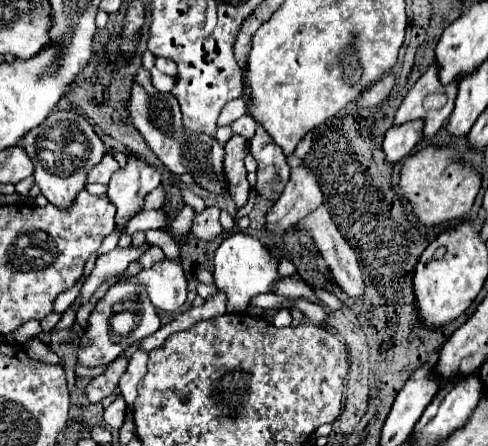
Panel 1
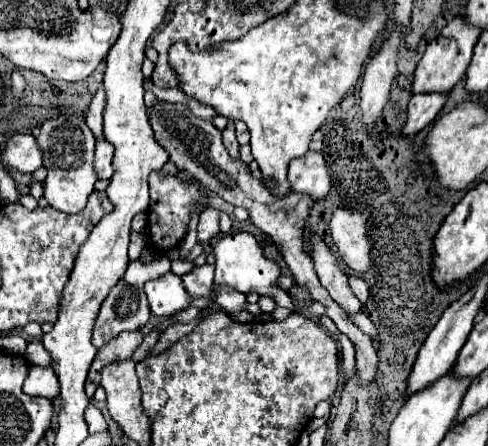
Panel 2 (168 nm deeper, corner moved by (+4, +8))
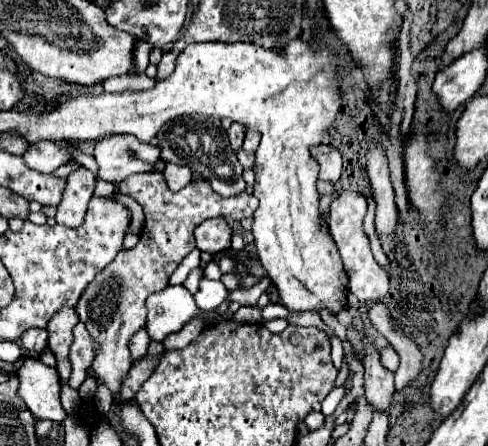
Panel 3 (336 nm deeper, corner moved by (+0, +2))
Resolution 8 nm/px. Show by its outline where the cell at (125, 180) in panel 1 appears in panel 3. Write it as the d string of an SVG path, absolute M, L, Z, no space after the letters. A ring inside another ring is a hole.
M138 42L136 44L136 70L134 72L144 72L146 70L150 50L152 50L152 44L148 44L148 42Z

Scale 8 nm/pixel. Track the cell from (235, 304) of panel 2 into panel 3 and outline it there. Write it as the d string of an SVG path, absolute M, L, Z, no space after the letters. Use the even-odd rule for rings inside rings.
M202 278L194 300L196 300L200 310L208 312L208 310L216 310L226 300L226 296L228 296L228 290L224 288L224 284L220 280L214 282L214 280Z

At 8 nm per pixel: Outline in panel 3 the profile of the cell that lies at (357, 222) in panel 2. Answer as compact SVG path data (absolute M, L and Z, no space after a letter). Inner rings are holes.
M342 192L332 204L328 212L328 230L332 240L338 246L338 252L344 260L344 266L350 272L350 292L360 300L360 302L378 302L388 294L388 276L386 272L376 264L368 236L362 230L362 220L366 216L366 198L358 192Z

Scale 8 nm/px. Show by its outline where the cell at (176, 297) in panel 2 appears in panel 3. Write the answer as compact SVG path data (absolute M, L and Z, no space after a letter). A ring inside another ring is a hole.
M168 286L162 292L148 296L146 308L148 322L145 327L154 342L164 342L168 334L182 330L188 320L202 314L194 302L194 296L184 286Z

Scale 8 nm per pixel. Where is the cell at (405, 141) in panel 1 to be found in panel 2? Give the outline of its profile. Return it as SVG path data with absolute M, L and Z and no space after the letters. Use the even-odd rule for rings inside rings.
M420 94L412 96L408 102L408 120L402 124L402 136L414 136L422 128L426 128L436 114L442 110L446 94Z

